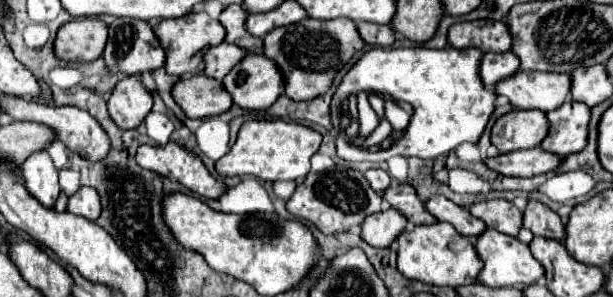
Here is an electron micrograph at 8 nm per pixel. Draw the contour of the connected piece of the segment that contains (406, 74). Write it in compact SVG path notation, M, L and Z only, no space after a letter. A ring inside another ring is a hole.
M371 48L367 50L355 66L343 76L331 100L333 130L337 156L343 160L367 160L383 162L391 156L419 156L423 160L433 160L441 154L449 154L461 142L477 142L485 130L485 124L493 112L495 92L483 88L479 78L481 50L477 48ZM357 92L379 92L395 102L407 102L413 106L413 116L407 130L399 140L387 150L365 150L349 144L345 132L339 128L341 104Z

